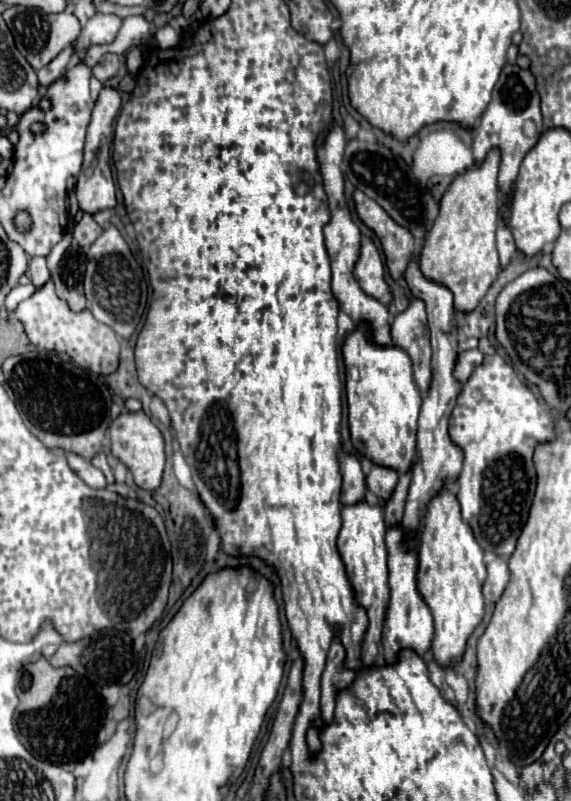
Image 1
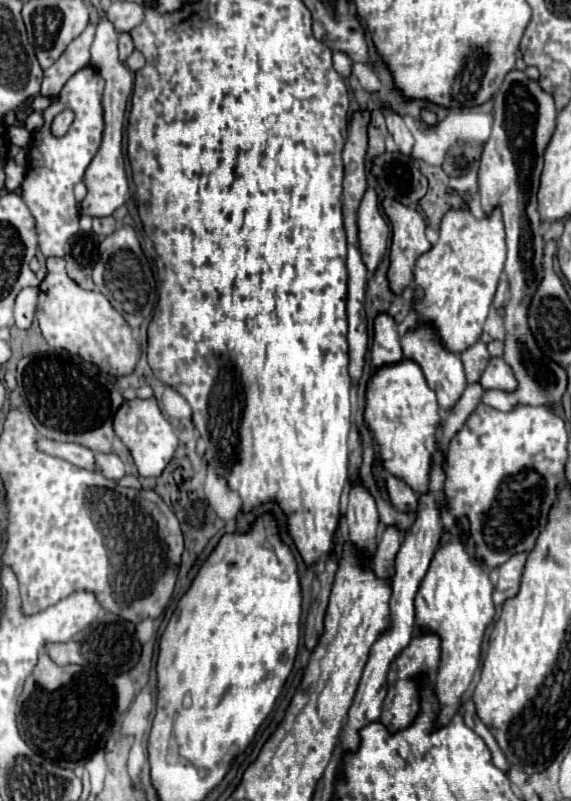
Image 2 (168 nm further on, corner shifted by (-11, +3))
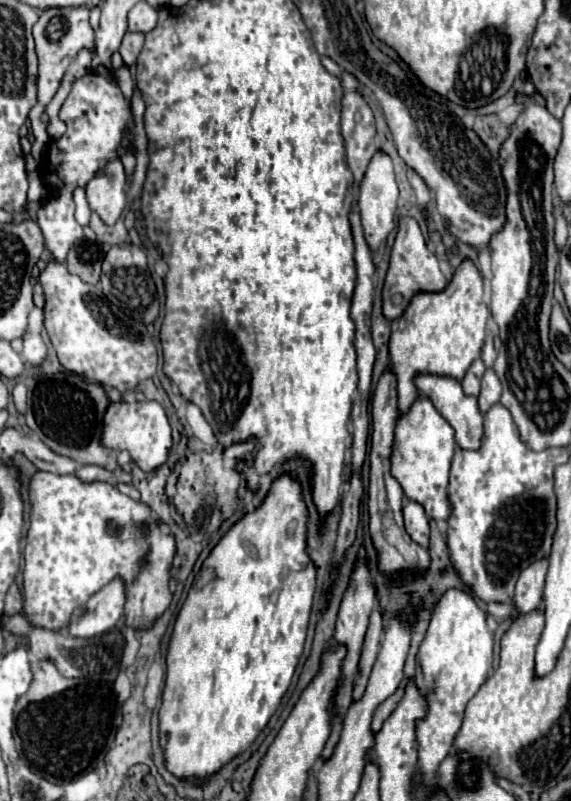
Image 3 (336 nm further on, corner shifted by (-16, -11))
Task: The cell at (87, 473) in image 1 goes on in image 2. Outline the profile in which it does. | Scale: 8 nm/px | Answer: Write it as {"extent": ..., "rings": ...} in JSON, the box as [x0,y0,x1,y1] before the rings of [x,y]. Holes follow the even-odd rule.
{"extent":[37,437,99,471],"rings":[[[41,437],[37,441],[37,447],[53,457],[61,457],[77,467],[83,467],[87,471],[99,471],[95,469],[95,453],[83,445],[77,445],[77,443],[57,443],[57,441],[51,441],[51,439],[45,439]]]}

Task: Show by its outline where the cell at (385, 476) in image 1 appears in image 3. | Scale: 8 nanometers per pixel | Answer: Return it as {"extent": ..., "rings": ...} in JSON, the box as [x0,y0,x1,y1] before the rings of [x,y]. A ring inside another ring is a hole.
{"extent":[404,501,430,547],"rings":[[[414,501],[404,503],[404,525],[406,525],[406,533],[414,543],[418,543],[420,547],[428,547],[430,529],[428,529],[428,517],[422,505]]]}

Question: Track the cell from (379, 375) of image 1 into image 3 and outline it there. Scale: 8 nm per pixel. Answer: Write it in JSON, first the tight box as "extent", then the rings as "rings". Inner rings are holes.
{"extent":[392,397,454,521],"rings":[[[418,397],[410,411],[400,415],[394,431],[392,477],[400,483],[404,495],[420,503],[426,515],[434,521],[446,521],[452,513],[452,503],[448,499],[448,473],[454,449],[454,431],[428,397]]]}

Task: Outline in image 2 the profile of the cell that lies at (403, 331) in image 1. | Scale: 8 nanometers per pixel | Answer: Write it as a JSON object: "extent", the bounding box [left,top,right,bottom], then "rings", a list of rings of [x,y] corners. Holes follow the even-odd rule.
{"extent":[401,323,467,411],"rings":[[[417,323],[415,327],[407,329],[405,335],[401,337],[401,347],[403,347],[403,357],[405,359],[413,359],[415,363],[419,363],[419,367],[423,369],[423,375],[427,379],[427,385],[435,391],[439,407],[443,411],[451,411],[453,405],[457,403],[457,399],[461,397],[463,389],[467,387],[465,381],[465,373],[463,373],[463,365],[457,353],[451,353],[443,341],[437,335],[437,329],[429,323]]]}

